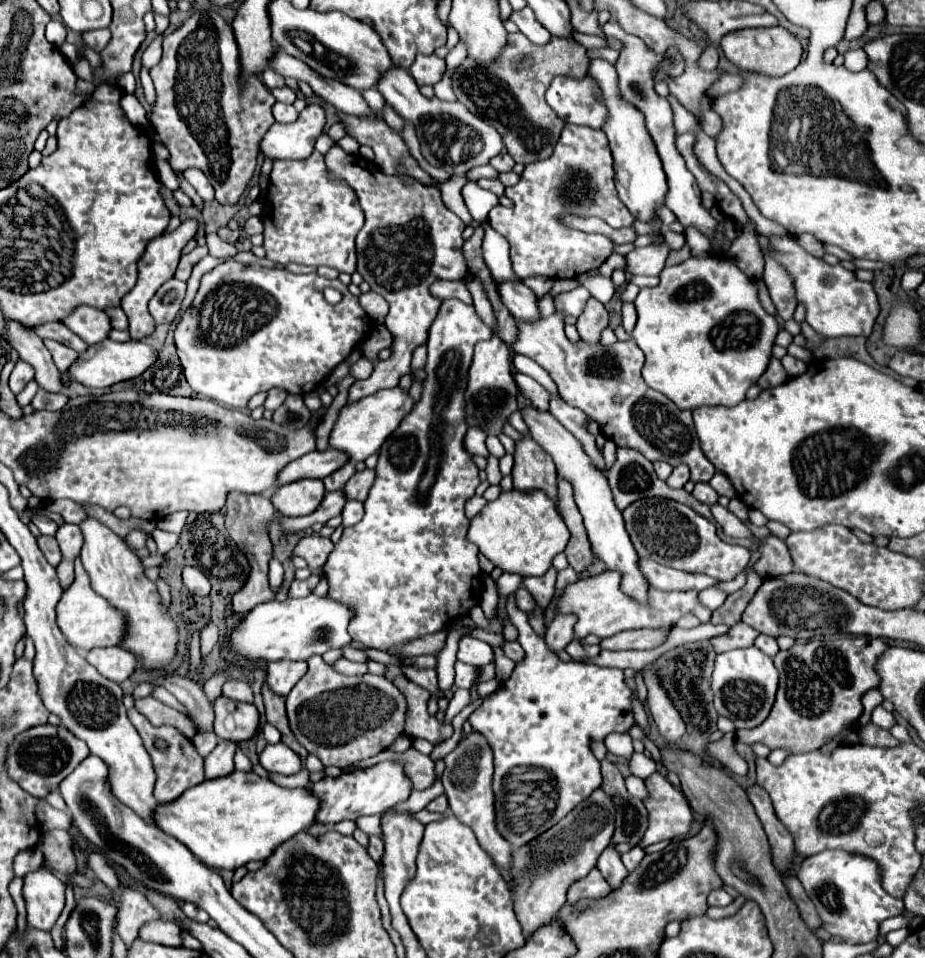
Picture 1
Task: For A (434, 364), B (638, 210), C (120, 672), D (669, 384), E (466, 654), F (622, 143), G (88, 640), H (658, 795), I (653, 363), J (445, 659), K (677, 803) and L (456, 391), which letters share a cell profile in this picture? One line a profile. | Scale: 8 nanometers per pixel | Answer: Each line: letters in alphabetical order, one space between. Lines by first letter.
A L
B F
C
D I
E
G
H K
J

